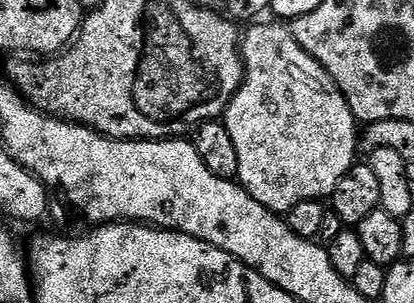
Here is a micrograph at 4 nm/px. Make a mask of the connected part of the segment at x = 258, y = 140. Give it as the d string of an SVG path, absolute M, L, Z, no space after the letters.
M266 22L251 23L247 27L251 28L247 32L245 29L241 37L246 77L226 107L224 123L240 157L237 183L269 212L288 214L292 206L300 206L300 202L325 201L333 197L336 186L340 186L340 178L344 178L359 159L360 124L334 79L304 50L293 31L282 22L262 23Z

